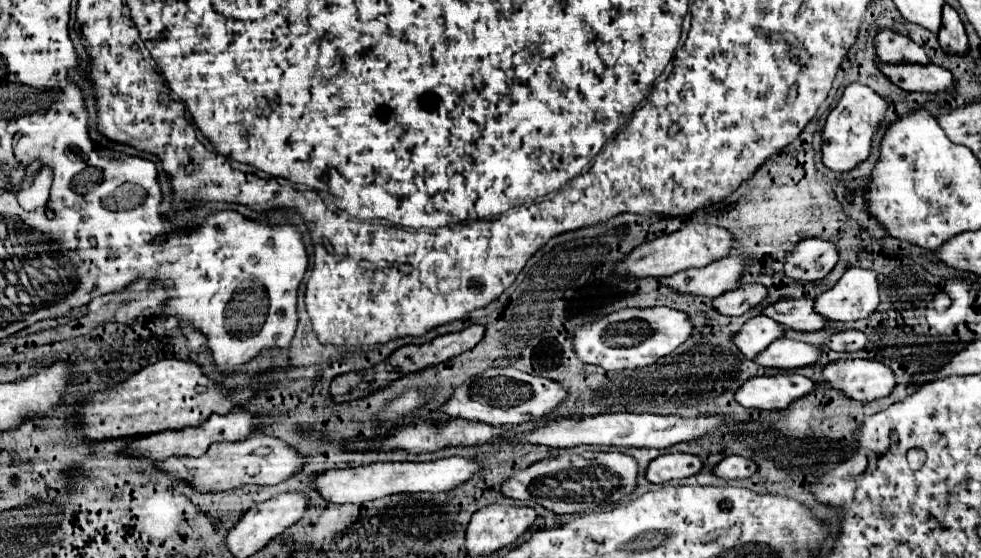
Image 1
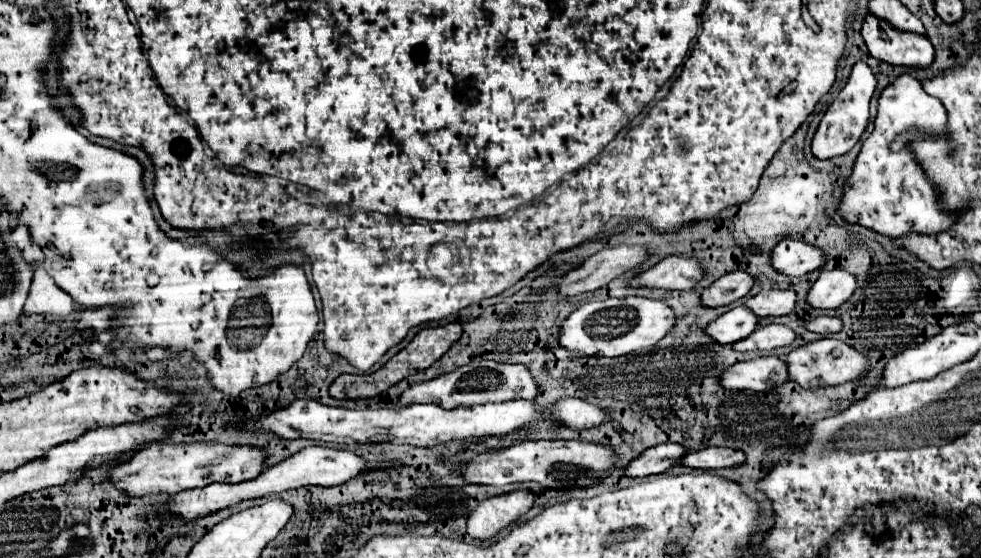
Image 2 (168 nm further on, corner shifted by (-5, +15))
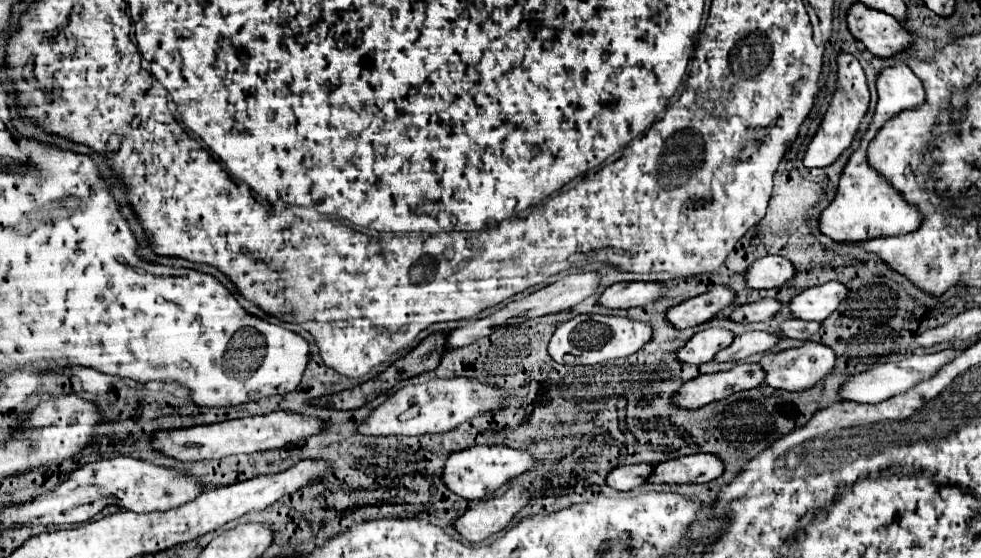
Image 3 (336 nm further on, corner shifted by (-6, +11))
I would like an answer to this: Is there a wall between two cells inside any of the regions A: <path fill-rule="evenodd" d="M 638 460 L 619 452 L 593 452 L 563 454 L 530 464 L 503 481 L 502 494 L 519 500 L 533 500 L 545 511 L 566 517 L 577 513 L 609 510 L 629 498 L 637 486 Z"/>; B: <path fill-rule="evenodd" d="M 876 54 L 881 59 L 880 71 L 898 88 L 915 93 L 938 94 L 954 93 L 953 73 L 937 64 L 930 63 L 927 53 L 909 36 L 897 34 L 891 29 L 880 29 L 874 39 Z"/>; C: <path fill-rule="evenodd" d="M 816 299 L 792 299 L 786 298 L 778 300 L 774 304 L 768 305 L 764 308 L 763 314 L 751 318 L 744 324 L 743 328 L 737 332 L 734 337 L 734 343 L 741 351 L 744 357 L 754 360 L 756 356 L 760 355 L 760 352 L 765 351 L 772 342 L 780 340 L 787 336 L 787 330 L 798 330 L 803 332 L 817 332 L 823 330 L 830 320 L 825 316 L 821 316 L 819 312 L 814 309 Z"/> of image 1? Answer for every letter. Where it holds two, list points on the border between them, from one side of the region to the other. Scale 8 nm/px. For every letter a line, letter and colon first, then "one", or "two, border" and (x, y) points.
A: one
B: two, border (881, 63), (910, 62), (922, 65), (930, 63)
C: two, border (763, 315), (772, 317), (787, 329)

